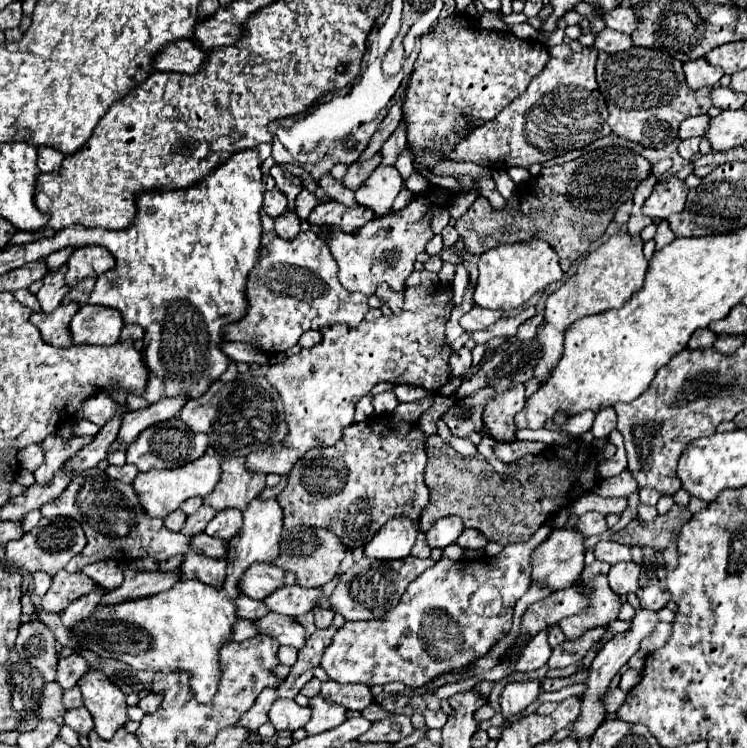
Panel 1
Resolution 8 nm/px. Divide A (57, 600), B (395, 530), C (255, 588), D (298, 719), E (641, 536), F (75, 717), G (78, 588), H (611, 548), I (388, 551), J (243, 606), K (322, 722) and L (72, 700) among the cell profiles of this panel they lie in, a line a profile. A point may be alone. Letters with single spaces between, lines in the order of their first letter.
A G
B I
C
D
E
F
H
J
K
L

